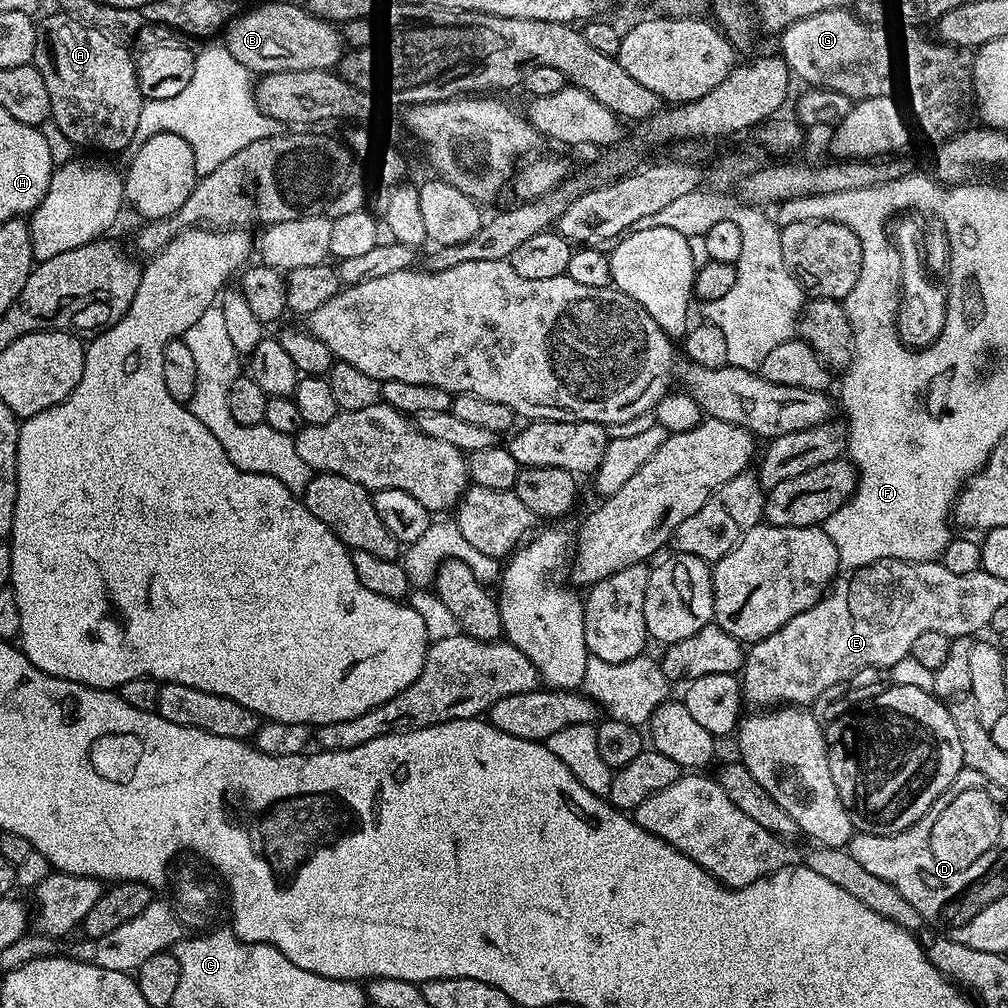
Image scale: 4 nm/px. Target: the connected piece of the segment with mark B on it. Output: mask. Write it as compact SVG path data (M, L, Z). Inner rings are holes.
M268 2L239 16L237 15L229 21L224 32L224 35L226 34L224 46L245 68L248 69L252 64L252 72L256 68L278 68L278 73L280 73L280 68L283 70L330 70L336 66L334 64L339 58L341 61L342 52L340 56L340 48L342 49L342 42L337 29L327 20L313 16L301 5L298 7L288 2Z

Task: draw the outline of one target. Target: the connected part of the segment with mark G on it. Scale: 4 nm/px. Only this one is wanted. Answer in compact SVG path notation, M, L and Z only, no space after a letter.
M848 8L822 10L816 16L791 24L785 32L779 33L779 55L788 64L791 73L808 80L809 85L829 88L831 92L846 94L854 102L872 100L872 92L880 92L880 84L888 80L888 43L880 32L868 32L868 25Z

